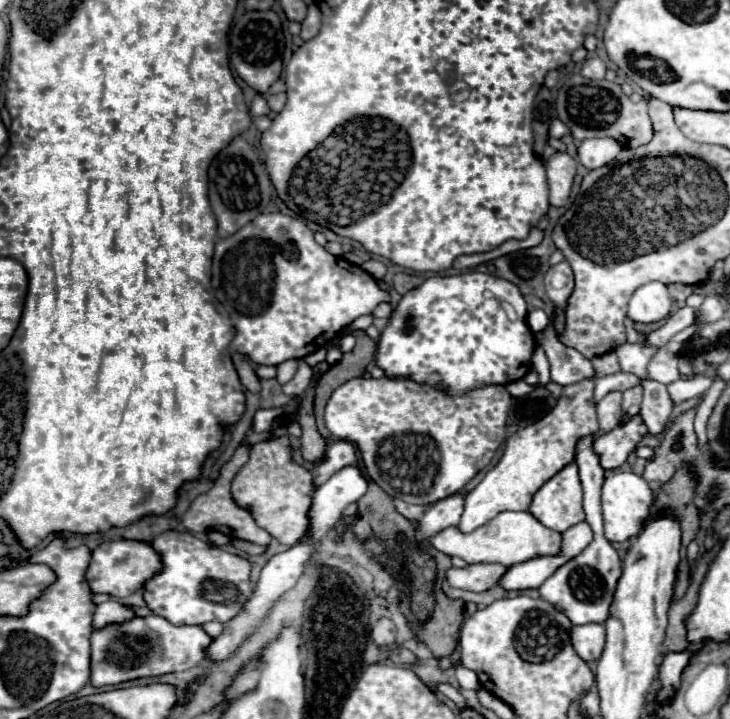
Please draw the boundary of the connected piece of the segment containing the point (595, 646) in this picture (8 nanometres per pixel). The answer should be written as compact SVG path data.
M579 625L571 629L573 649L583 661L599 659L605 647L605 629L603 625Z

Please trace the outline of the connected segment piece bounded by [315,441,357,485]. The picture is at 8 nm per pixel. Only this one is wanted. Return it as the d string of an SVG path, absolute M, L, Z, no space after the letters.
M333 441L327 447L327 459L319 465L315 465L317 475L315 475L315 485L321 485L327 477L337 473L339 469L347 465L357 463L357 449L349 441Z

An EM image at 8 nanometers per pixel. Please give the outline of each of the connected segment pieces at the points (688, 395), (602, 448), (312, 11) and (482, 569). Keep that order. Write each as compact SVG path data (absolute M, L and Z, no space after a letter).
M691 377L685 381L675 381L675 383L671 383L671 401L679 405L687 399L693 399L693 397L705 393L709 387L711 387L711 379L707 379L707 377Z
M637 415L627 425L615 427L607 435L597 437L593 447L601 459L601 467L603 469L621 467L625 463L625 459L629 457L629 453L635 451L637 443L645 437L645 433L647 433L647 427L645 427L643 419Z
M311 3L309 11L307 11L307 17L301 23L301 37L305 41L309 41L311 37L315 37L319 33L319 29L321 29L321 11L315 3Z
M477 563L477 565L467 565L465 569L449 569L447 581L451 587L459 587L465 591L487 591L489 587L499 583L505 571L507 567L503 565Z

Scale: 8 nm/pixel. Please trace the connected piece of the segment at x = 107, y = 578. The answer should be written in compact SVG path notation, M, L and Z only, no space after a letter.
M123 539L123 541L107 541L91 551L91 561L85 571L85 579L93 595L105 593L113 597L129 597L137 589L141 589L151 577L163 571L163 561L159 553L151 547L149 541Z

